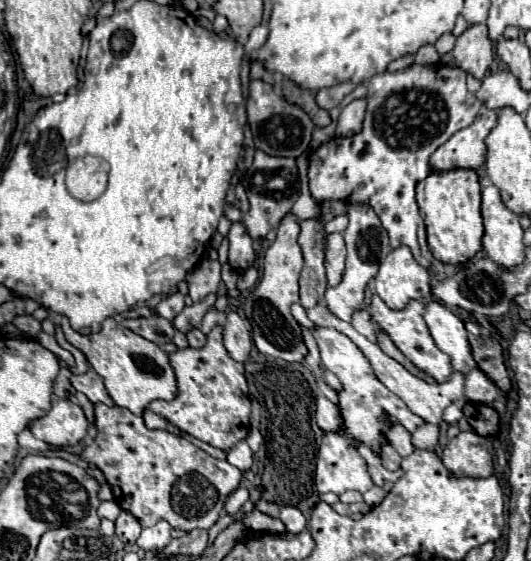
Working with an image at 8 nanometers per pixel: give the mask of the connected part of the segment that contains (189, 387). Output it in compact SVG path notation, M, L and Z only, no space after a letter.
M214 326L202 348L184 348L170 354L178 378L178 396L170 402L156 400L150 410L164 416L182 432L228 452L250 430L250 396L244 366L230 358L222 344L222 326Z

